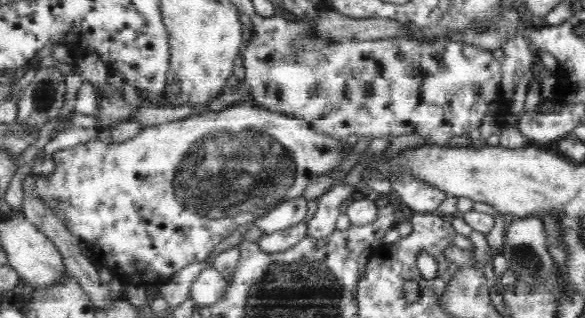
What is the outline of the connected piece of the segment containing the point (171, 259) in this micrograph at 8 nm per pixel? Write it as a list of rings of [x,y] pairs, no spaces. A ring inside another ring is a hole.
[[[240,104],[229,107],[220,113],[208,112],[202,115],[193,115],[180,121],[163,123],[157,126],[148,126],[136,137],[128,141],[112,142],[103,141],[100,137],[81,143],[68,149],[61,149],[52,153],[54,171],[50,175],[32,176],[28,183],[27,197],[39,201],[40,207],[48,211],[48,215],[54,216],[61,227],[70,232],[76,241],[82,242],[90,252],[93,264],[106,267],[111,274],[125,287],[136,285],[144,288],[163,285],[178,271],[186,269],[192,263],[203,263],[208,259],[208,254],[226,237],[230,237],[241,225],[253,225],[253,222],[266,217],[274,212],[285,201],[300,198],[306,185],[314,177],[331,172],[336,165],[341,163],[343,155],[339,153],[339,145],[336,140],[328,140],[326,136],[316,135],[316,132],[308,129],[308,124],[300,123],[300,120],[288,119],[274,112],[268,112],[262,106],[254,108],[250,104]]]

